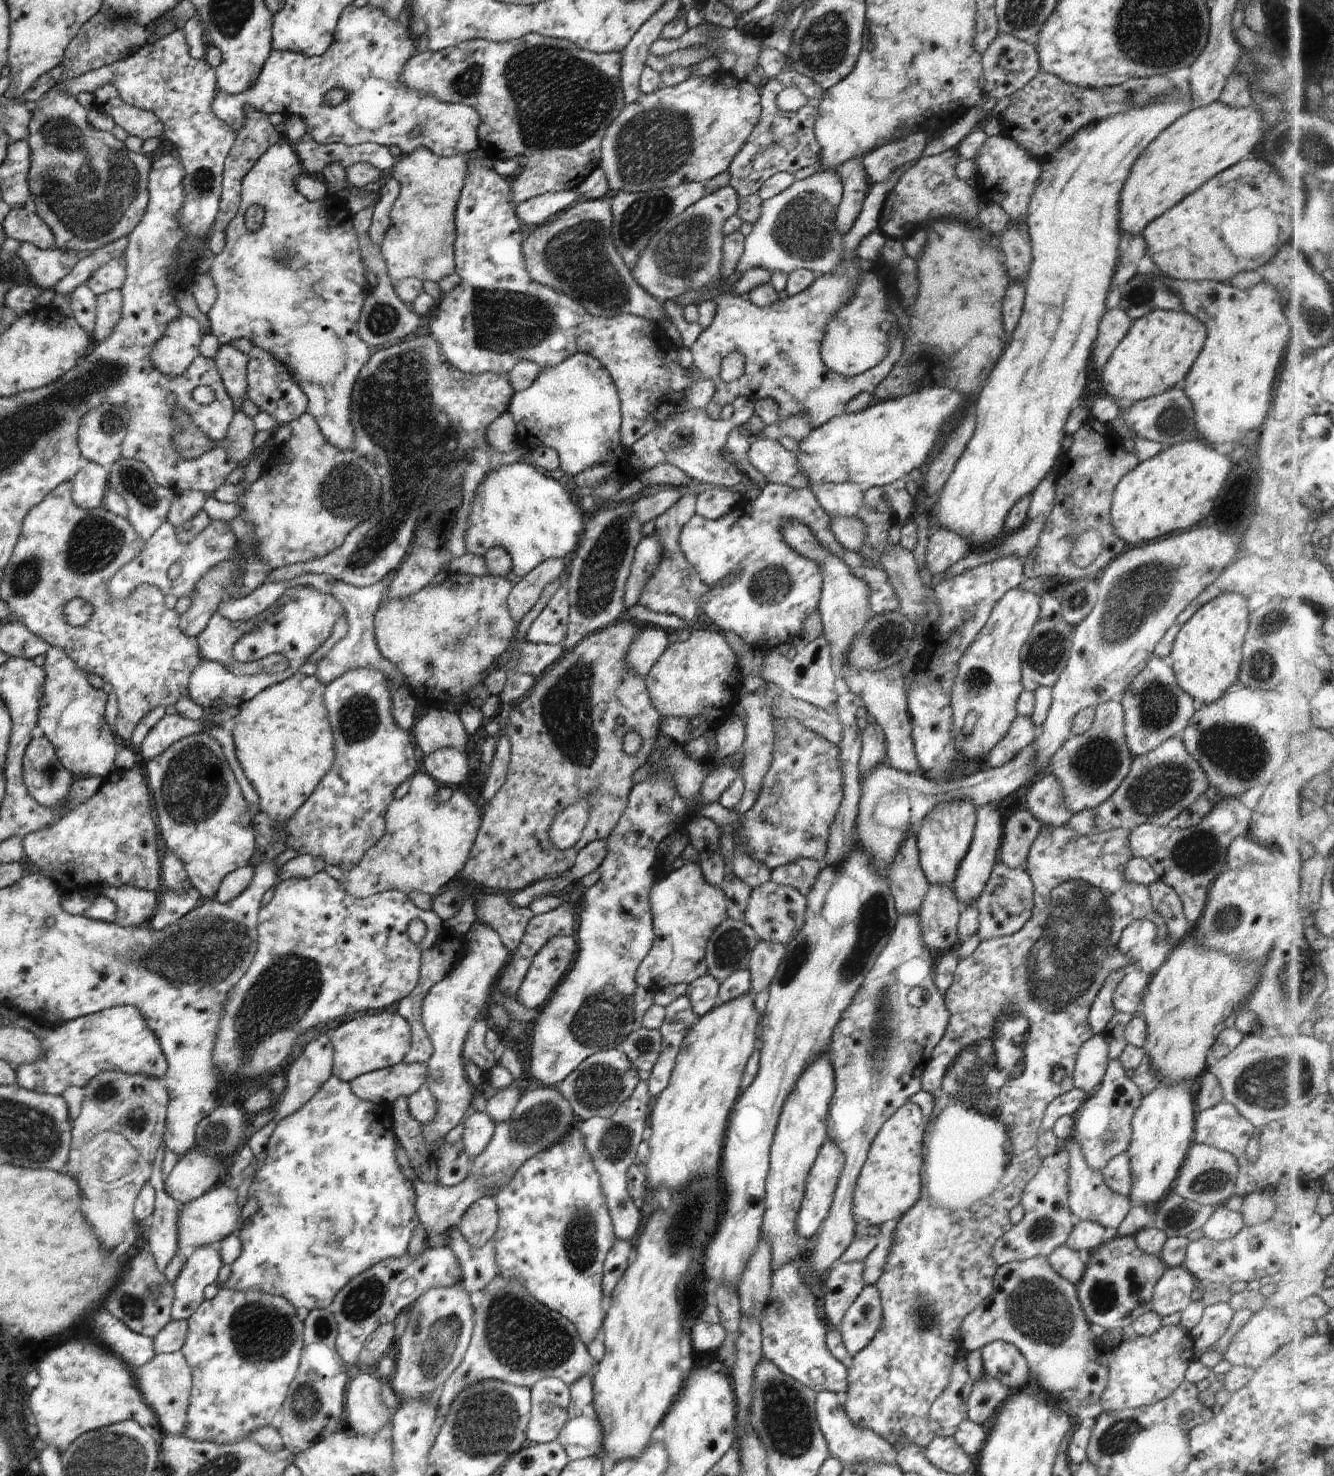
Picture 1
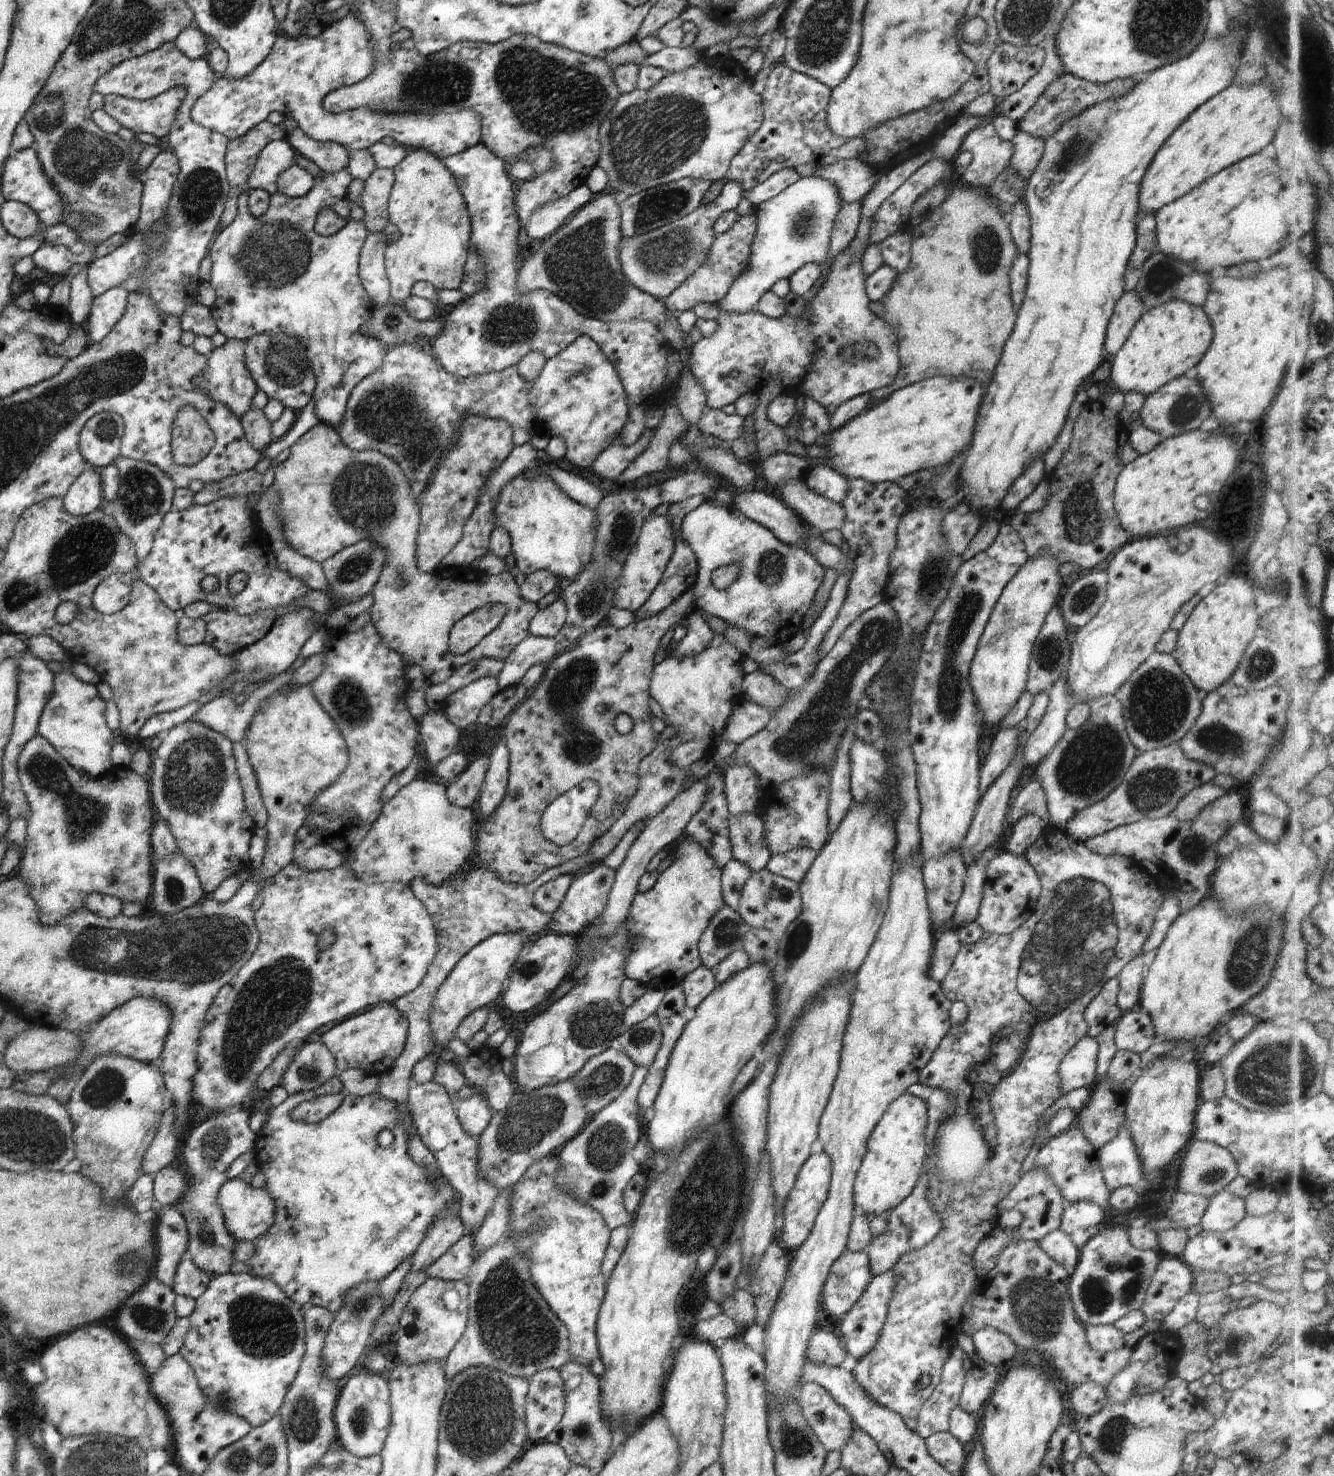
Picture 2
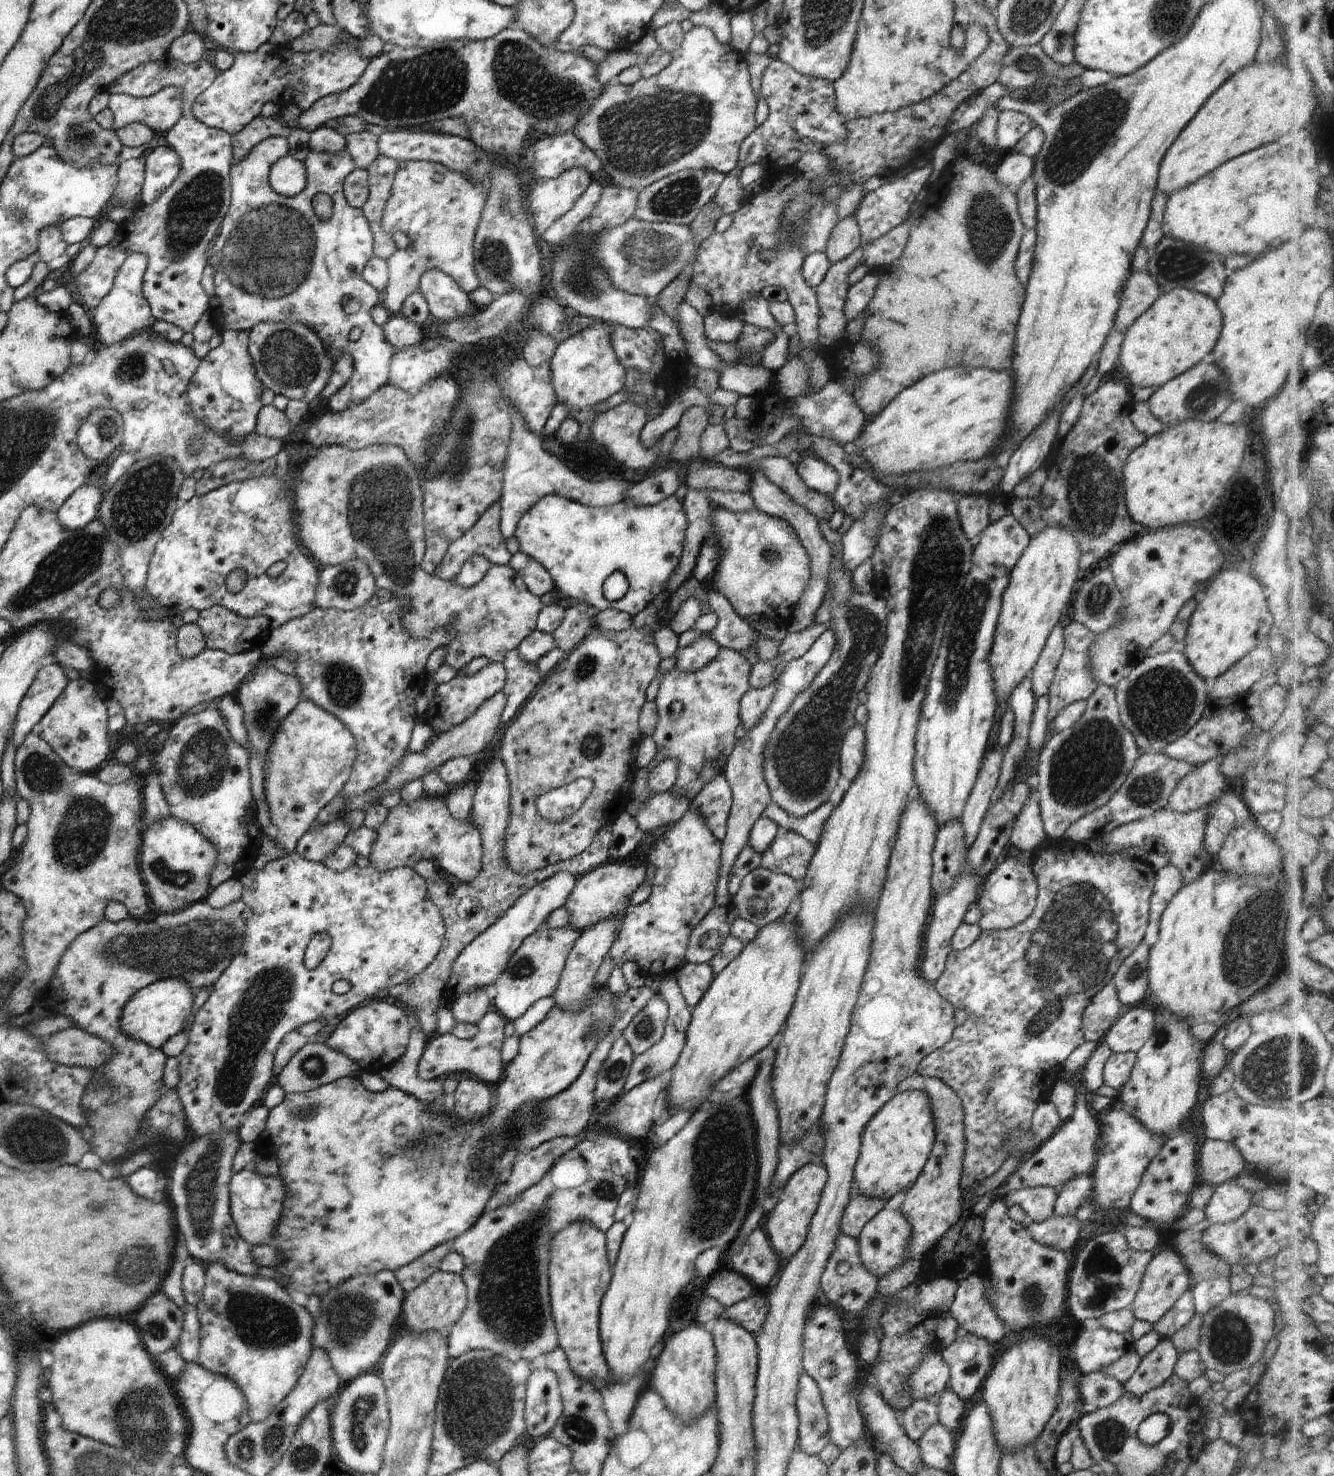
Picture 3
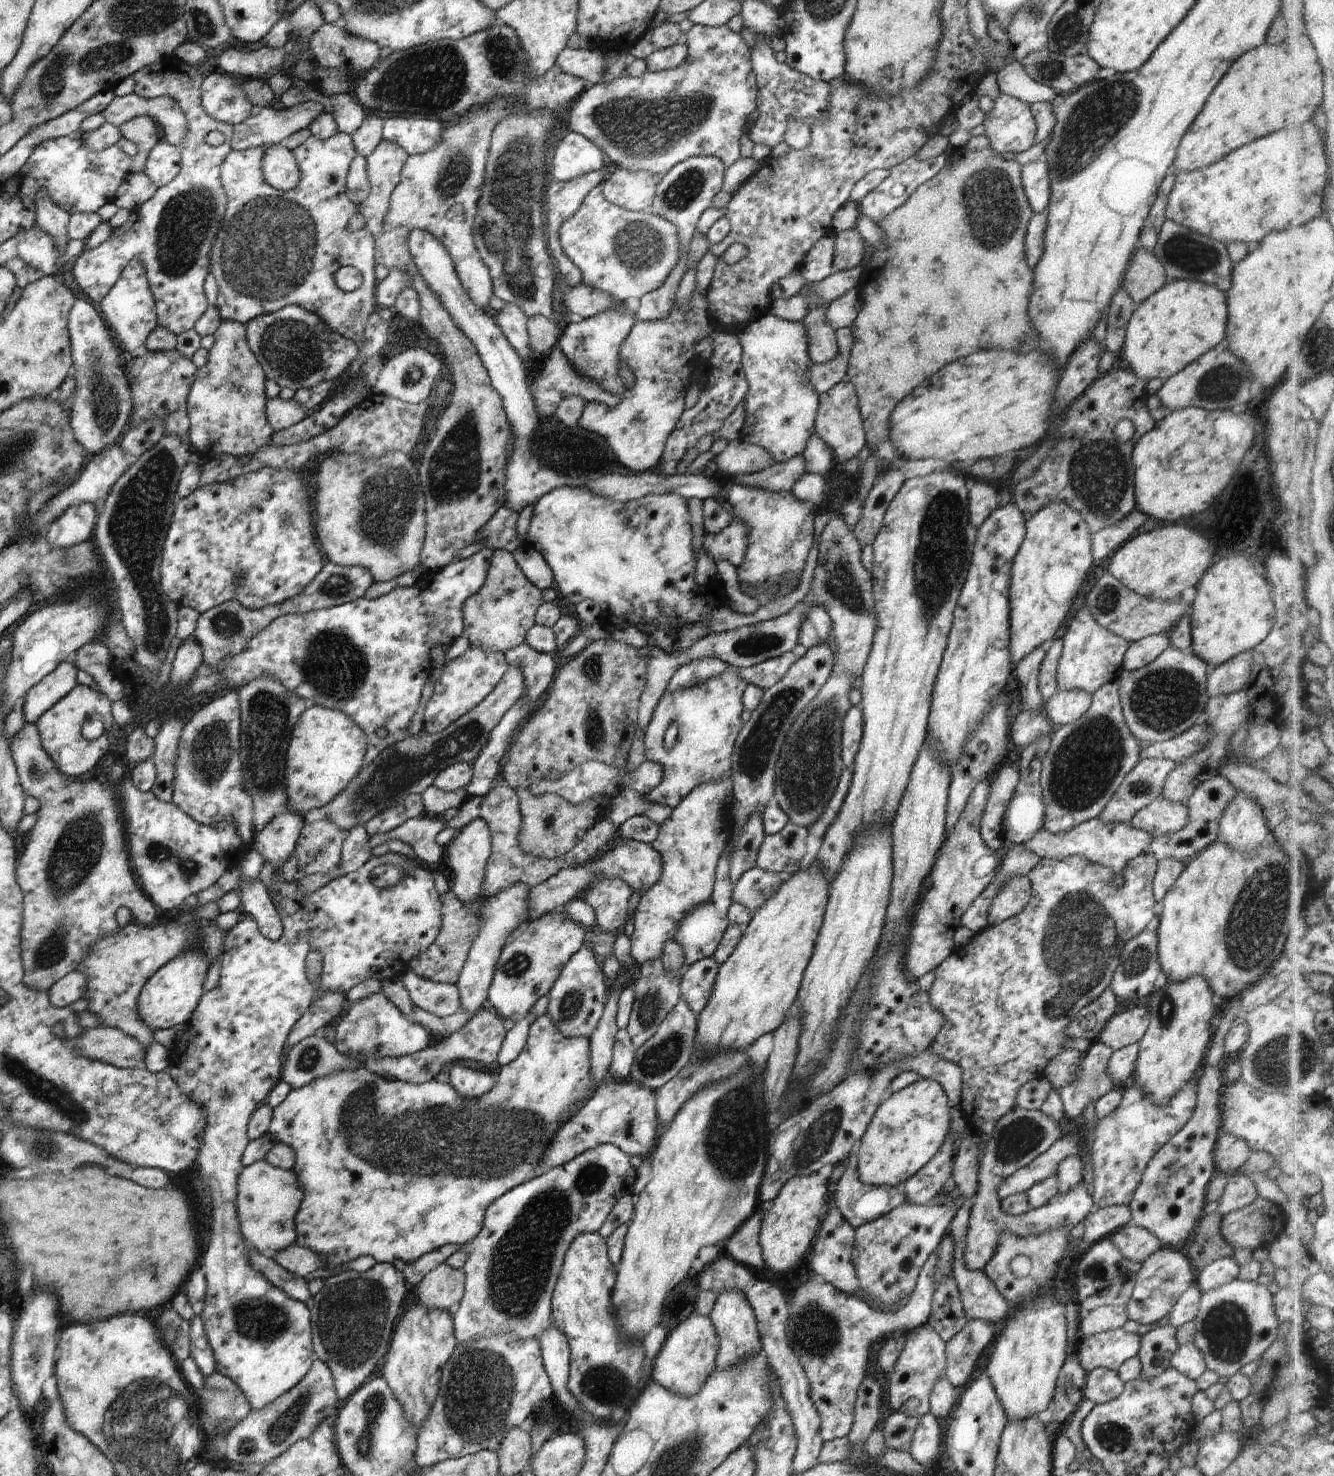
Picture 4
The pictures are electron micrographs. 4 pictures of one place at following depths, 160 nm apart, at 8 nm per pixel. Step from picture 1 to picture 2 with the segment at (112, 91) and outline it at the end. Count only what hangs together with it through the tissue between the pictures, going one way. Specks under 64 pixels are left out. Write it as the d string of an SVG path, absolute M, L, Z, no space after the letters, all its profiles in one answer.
M174 84L174 87L166 87L160 95L145 101L135 101L115 94L105 96L102 109L135 135L149 132L160 139L170 132L185 96L186 91L182 86Z

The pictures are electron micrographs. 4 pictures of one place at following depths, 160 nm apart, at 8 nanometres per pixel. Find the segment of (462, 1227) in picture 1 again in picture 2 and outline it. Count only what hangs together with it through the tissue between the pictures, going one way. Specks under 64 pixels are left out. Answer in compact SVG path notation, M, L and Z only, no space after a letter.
M411 1080L407 1108L421 1141L434 1152L439 1174L457 1190L461 1206L458 1215L466 1226L465 1234L472 1235L472 1230L484 1222L499 1195L499 1190L478 1174L478 1139L462 1128L451 1098L434 1081L417 1085Z

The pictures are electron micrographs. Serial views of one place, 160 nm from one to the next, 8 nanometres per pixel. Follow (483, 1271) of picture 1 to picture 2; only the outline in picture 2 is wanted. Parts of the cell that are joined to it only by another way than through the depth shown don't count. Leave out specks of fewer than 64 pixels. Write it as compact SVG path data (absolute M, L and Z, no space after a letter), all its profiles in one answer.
M507 1187L499 1191L492 1210L484 1219L484 1222L477 1228L473 1234L473 1258L476 1260L481 1251L496 1245L506 1234L508 1228L508 1219L511 1207L511 1188Z

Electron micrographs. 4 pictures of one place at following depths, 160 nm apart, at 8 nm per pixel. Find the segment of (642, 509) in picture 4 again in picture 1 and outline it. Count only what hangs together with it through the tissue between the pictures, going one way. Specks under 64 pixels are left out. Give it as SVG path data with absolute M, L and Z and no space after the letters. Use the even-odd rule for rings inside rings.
M529 460L499 466L484 475L470 505L465 534L466 553L480 557L488 549L505 550L513 560L513 570L520 578L526 576L544 559L566 558L577 549L578 534L583 532L587 515L562 484L537 469ZM653 534L637 544L631 573L625 584L625 605L628 608L637 604L644 583L651 577L662 554L662 547Z

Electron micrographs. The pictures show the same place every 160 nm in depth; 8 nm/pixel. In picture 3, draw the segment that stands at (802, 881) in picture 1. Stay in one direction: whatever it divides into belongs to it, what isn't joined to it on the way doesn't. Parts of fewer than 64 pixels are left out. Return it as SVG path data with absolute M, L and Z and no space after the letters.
M779 827L772 844L761 854L761 865L797 881L805 877L815 847L796 831Z

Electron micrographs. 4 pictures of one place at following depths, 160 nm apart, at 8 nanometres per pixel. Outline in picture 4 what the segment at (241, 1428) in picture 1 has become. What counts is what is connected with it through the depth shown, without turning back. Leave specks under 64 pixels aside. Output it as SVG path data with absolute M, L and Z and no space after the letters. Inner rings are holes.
M384 849L376 851L358 870L333 878L311 893L302 892L298 886L298 881L305 875L302 869L298 868L291 881L286 880L281 871L274 872L271 884L272 891L280 898L274 906L281 917L282 936L277 941L268 940L262 936L256 921L248 916L225 932L218 986L202 995L192 1018L186 1022L186 1032L169 1052L165 1073L175 1080L185 1095L204 1108L207 1116L196 1162L213 1198L212 1223L207 1228L210 1231L204 1239L199 1263L207 1282L200 1316L218 1372L242 1389L252 1411L262 1410L296 1386L311 1369L316 1354L311 1341L310 1310L251 1267L247 1257L248 1244L239 1229L235 1201L237 1178L244 1168L241 1163L244 1149L251 1141L247 1133L250 1117L280 1082L287 1036L315 1001L316 986L308 980L305 971L307 954L312 949L321 952L323 969L319 988L322 991L344 993L345 996L346 991L370 977L380 982L400 978L410 970L409 962L432 946L442 926L442 903L432 873L401 853ZM380 865L394 865L405 875L390 888L378 888L372 884L371 870Z

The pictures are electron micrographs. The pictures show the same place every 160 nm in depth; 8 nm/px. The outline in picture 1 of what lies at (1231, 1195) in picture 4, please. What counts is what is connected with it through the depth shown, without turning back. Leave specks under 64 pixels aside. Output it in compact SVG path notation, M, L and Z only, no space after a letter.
M1224 1204L1217 1206L1215 1213L1201 1229L1209 1239L1222 1242L1234 1238L1244 1227L1243 1214L1238 1211L1231 1211Z

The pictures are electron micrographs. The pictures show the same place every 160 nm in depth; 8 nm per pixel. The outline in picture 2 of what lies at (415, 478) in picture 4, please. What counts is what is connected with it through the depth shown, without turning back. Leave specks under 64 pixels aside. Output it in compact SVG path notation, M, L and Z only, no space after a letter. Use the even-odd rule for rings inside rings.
M320 422L300 436L289 449L289 457L273 468L275 474L273 489L279 495L277 517L281 519L285 541L302 556L318 564L322 564L343 548L348 548L361 540L381 546L387 554L385 557L387 561L381 570L378 582L372 589L373 604L368 614L382 642L390 650L399 653L410 665L419 666L428 684L446 682L458 668L462 668L472 660L494 658L504 661L510 656L514 647L530 635L529 622L539 608L537 603L526 602L520 596L519 577L515 573L504 571L499 575L483 574L483 580L482 578L473 580L460 573L429 575L420 572L415 552L421 508L418 499L411 494L407 478L392 458L374 450L350 450L343 443L336 429ZM487 604L507 606L506 614L499 625L467 653L461 655L450 653L449 634L454 623Z

